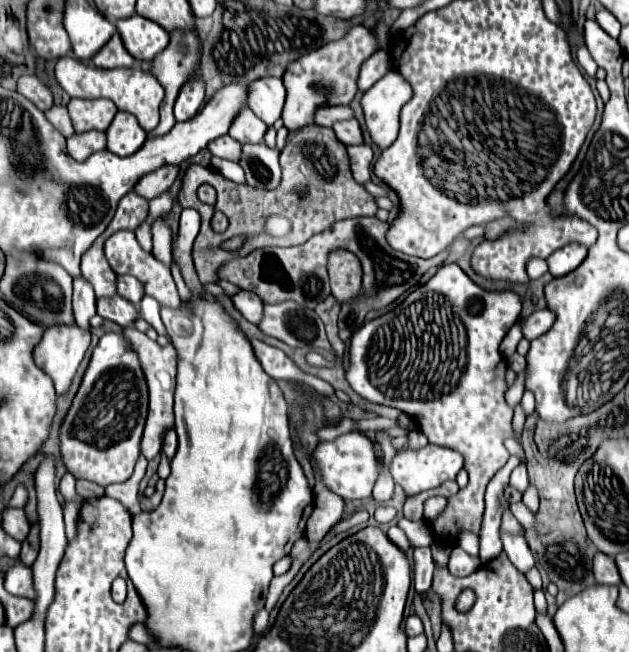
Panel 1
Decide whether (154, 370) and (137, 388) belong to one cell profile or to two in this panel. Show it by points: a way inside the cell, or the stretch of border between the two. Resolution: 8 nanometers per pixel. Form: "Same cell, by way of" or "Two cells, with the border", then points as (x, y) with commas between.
Two cells, with the border (129, 340), (141, 360), (141, 367), (144, 367), (146, 382), (149, 388), (149, 412), (145, 427)

